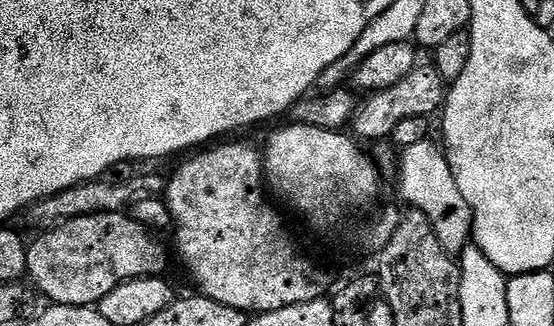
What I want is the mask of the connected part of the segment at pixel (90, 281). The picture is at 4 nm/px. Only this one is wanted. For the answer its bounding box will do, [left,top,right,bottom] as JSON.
[27,212,168,306]

